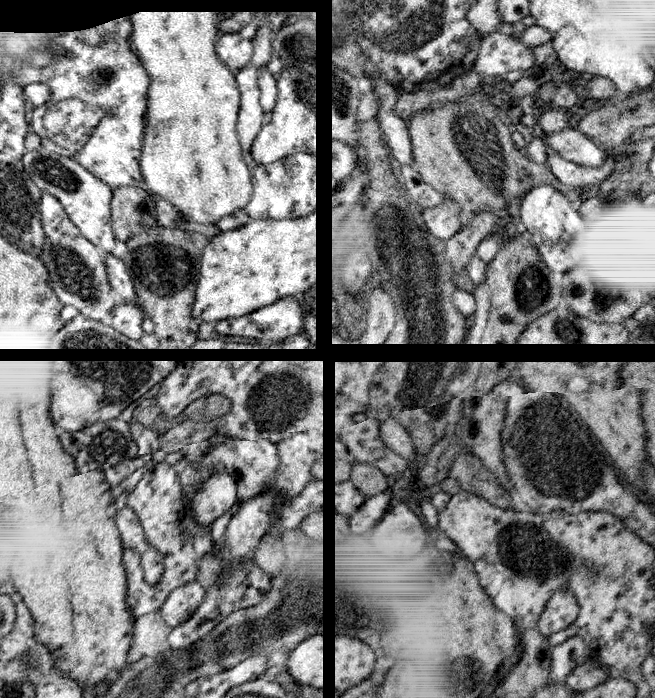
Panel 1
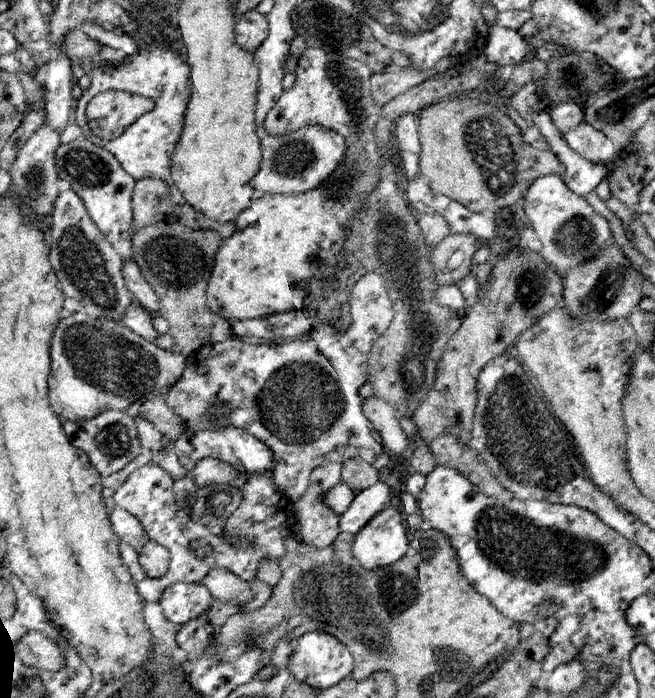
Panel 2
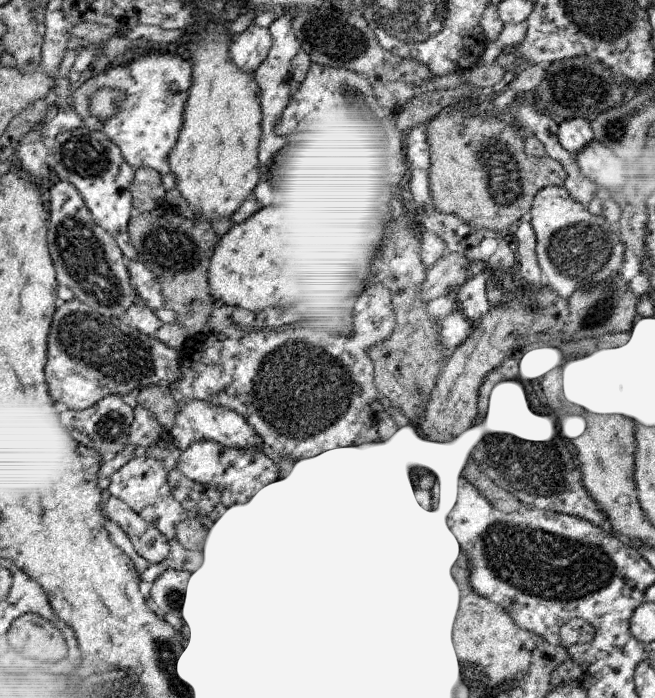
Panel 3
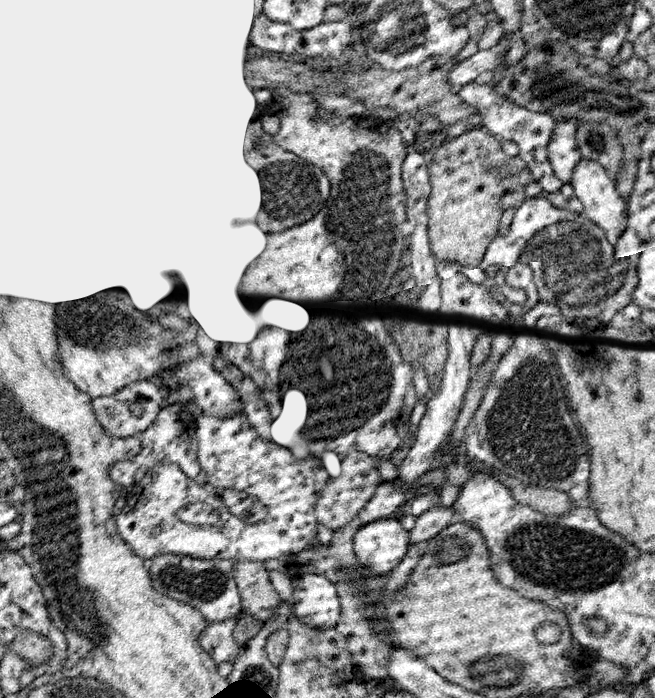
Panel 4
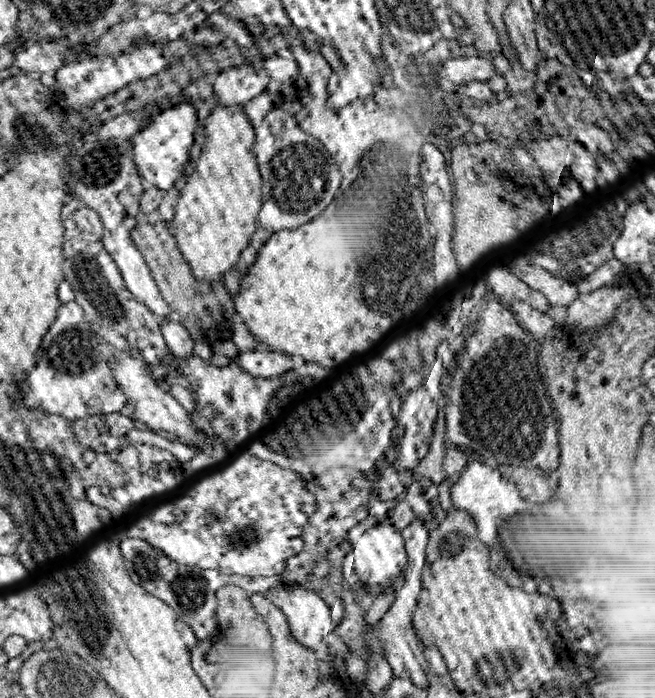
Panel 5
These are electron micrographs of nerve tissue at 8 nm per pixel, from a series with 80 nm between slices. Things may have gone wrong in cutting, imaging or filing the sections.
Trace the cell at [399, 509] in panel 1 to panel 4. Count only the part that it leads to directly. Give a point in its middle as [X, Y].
[382, 544]

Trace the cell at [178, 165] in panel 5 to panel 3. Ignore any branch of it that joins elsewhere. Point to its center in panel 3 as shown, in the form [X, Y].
[146, 128]

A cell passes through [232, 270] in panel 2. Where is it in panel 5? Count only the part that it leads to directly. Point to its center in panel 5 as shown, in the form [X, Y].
[331, 290]

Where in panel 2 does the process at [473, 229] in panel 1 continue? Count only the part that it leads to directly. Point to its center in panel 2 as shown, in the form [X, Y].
[452, 258]

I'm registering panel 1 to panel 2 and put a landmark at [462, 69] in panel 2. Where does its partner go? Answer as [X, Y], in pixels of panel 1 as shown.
[450, 80]

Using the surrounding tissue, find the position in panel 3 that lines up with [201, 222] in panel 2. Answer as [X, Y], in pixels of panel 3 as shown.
[197, 211]

